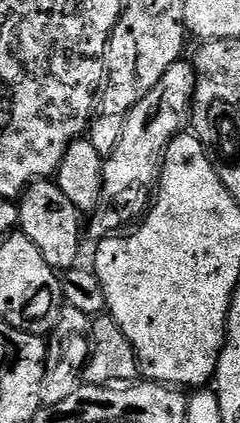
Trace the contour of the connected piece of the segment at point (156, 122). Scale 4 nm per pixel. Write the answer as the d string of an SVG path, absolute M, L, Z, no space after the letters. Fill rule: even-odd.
M179 61L163 73L159 85L147 93L129 111L123 127L123 137L119 145L105 159L101 202L103 209L92 212L87 227L93 230L94 240L100 241L122 230L125 219L137 221L146 214L155 188L161 178L161 167L165 164L165 150L171 145L176 135L186 130L191 119L191 100L193 86L197 83L197 73L192 62ZM105 207L105 211L104 211ZM121 227L121 228L120 228Z

